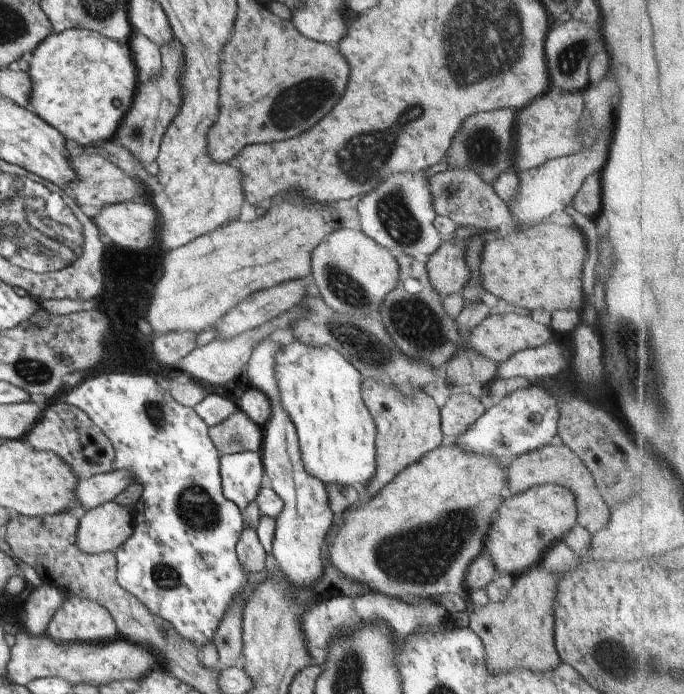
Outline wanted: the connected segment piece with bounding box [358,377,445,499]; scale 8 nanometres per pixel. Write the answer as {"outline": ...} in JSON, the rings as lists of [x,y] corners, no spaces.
{"outline":[[[364,377],[362,398],[374,419],[377,432],[376,474],[368,486],[358,489],[361,499],[369,499],[390,484],[406,466],[418,462],[424,454],[444,444],[445,433],[442,430],[441,409],[424,391],[414,396],[402,396],[392,384]]]}

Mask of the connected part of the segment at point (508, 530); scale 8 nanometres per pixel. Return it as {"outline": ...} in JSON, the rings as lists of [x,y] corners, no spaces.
{"outline":[[[553,483],[534,486],[518,496],[508,495],[502,502],[500,516],[486,536],[483,551],[492,558],[498,574],[518,576],[539,564],[542,554],[554,542],[562,541],[576,525],[576,500],[566,486]]]}

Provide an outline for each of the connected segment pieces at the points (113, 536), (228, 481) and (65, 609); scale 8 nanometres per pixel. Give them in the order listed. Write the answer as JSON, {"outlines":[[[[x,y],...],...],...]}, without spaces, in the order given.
{"outlines":[[[[108,501],[79,514],[78,548],[86,554],[115,552],[132,536],[135,521],[133,506]]],[[[248,451],[221,455],[220,476],[224,496],[244,513],[265,482],[261,453]]],[[[73,594],[64,598],[64,604],[54,612],[47,628],[47,634],[56,642],[88,642],[88,644],[111,642],[120,637],[118,632],[118,627],[106,608],[94,600]]]]}

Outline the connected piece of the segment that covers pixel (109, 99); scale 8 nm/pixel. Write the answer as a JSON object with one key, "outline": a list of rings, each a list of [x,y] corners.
{"outline":[[[72,28],[60,33],[52,32],[32,53],[28,76],[32,82],[29,109],[44,122],[58,130],[67,140],[76,140],[80,146],[91,146],[114,138],[120,122],[132,106],[139,81],[138,70],[128,43],[105,37],[96,30]]]}

